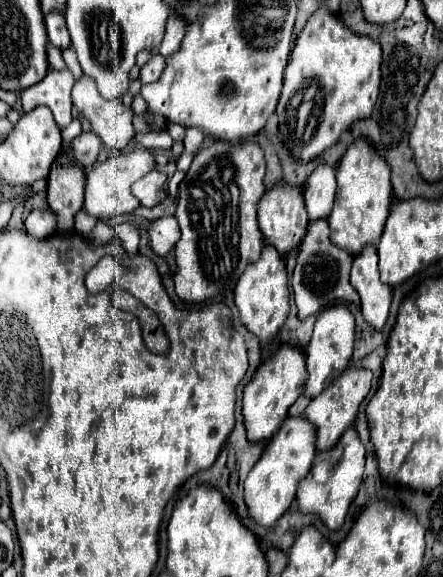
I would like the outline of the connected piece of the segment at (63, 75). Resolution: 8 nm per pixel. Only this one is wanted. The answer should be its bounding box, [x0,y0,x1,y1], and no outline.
[22,67,74,129]

